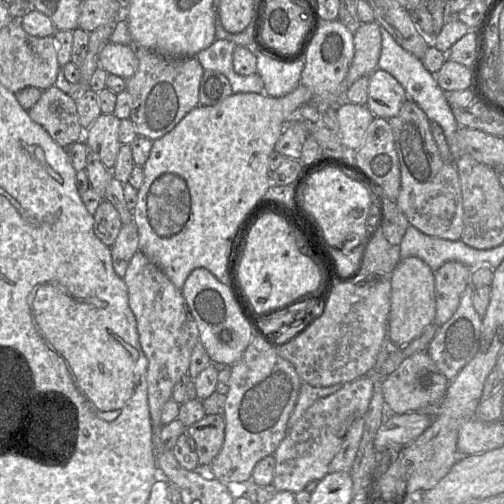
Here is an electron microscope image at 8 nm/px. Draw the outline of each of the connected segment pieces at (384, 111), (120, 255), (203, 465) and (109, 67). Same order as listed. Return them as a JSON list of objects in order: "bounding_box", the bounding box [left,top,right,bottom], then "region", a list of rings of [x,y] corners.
[{"bounding_box":[367,69,407,118],"region":[[[376,69],[369,77],[367,107],[376,118],[396,116],[407,100],[401,84],[388,72]]]},{"bounding_box":[111,223,139,279],"region":[[[135,223],[121,226],[111,246],[111,258],[115,273],[123,279],[134,254],[139,251],[139,236]]]},{"bounding_box":[186,415,225,471],"region":[[[205,415],[192,424],[186,432],[194,440],[200,471],[208,468],[220,452],[225,439],[225,419],[223,415]]]},{"bounding_box":[99,42,138,80],"region":[[[107,42],[99,53],[99,67],[128,80],[138,69],[135,47]]]}]

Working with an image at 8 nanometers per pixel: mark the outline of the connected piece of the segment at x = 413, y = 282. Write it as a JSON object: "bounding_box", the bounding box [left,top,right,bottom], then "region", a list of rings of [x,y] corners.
{"bounding_box":[389,257,436,346],"region":[[[417,257],[402,259],[390,275],[391,306],[389,339],[395,346],[409,344],[433,325],[436,316],[435,277],[427,263]]]}

